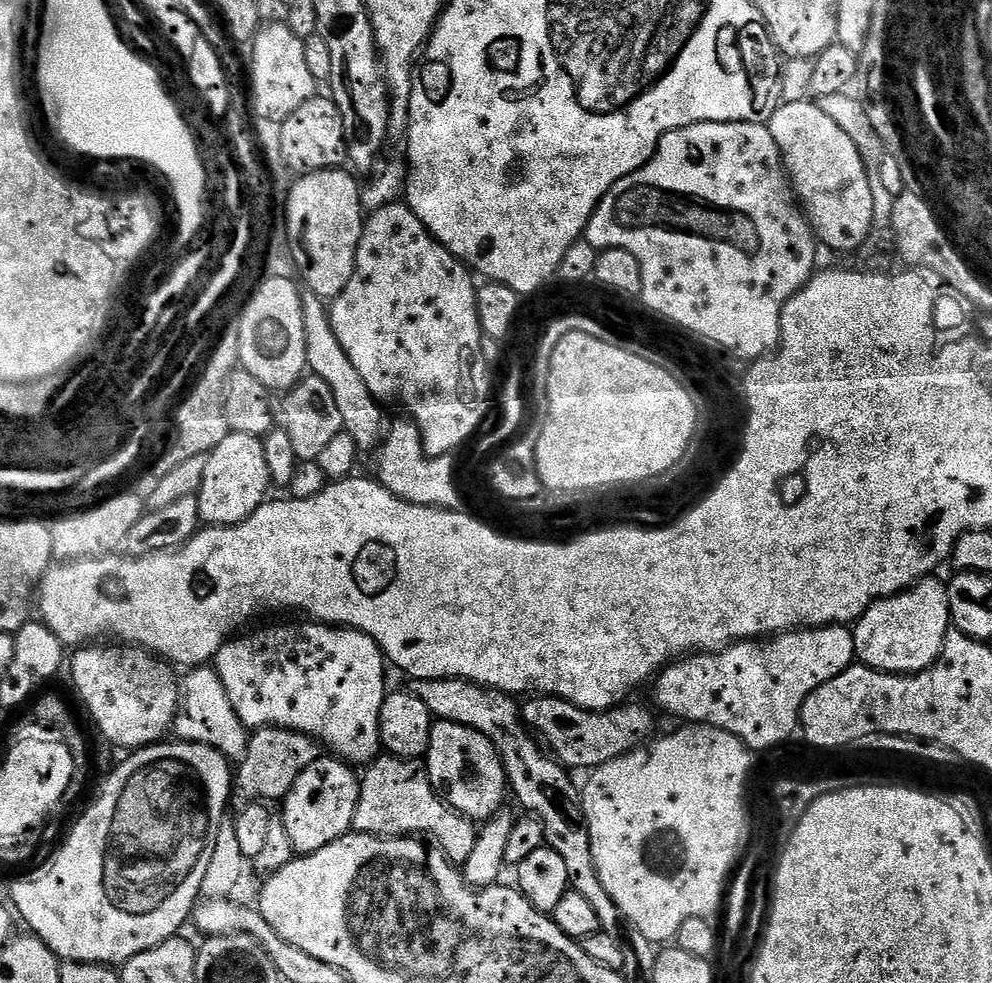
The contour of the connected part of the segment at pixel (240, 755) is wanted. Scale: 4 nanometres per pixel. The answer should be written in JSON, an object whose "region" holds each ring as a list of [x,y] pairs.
{"region":[[[196,666],[189,672],[192,673],[182,680],[182,707],[174,725],[174,732],[180,735],[177,737],[189,744],[210,746],[229,761],[243,760],[248,753],[250,732],[234,710],[226,686],[222,686],[222,678],[212,666]]]}

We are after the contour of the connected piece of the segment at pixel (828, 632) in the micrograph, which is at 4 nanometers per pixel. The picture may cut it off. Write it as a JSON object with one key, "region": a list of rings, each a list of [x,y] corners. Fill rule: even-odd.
{"region":[[[829,625],[827,628],[805,628],[802,636],[808,640],[792,640],[791,635],[777,634],[771,638],[761,639],[759,642],[738,642],[731,648],[724,648],[721,652],[709,652],[707,654],[693,654],[681,662],[670,664],[664,671],[655,679],[656,684],[656,704],[655,707],[661,708],[664,712],[669,712],[672,716],[677,716],[678,719],[684,720],[680,722],[691,722],[693,725],[708,724],[712,728],[721,728],[730,734],[734,734],[738,739],[747,744],[753,753],[767,753],[769,749],[774,749],[780,745],[785,745],[789,732],[795,727],[800,726],[799,706],[801,700],[808,693],[813,693],[819,690],[826,682],[830,682],[834,678],[838,678],[847,668],[851,668],[856,660],[856,647],[854,646],[854,638],[852,637],[853,629],[848,626]]]}

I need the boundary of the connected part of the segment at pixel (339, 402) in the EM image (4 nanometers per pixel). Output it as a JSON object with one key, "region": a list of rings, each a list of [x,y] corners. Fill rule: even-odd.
{"region":[[[311,294],[305,295],[303,297],[304,309],[302,310],[302,322],[304,323],[304,330],[306,336],[306,358],[308,359],[307,371],[311,373],[313,376],[317,376],[318,378],[322,378],[322,382],[326,382],[326,386],[330,386],[330,394],[334,398],[334,412],[338,417],[338,420],[341,420],[342,424],[340,424],[341,429],[345,432],[348,432],[352,438],[356,440],[358,444],[364,444],[364,442],[372,442],[374,441],[380,434],[382,434],[382,428],[380,432],[380,424],[382,422],[380,418],[380,410],[378,407],[378,401],[375,396],[370,394],[370,390],[366,390],[366,382],[362,382],[362,374],[358,374],[358,370],[354,370],[354,362],[350,362],[350,358],[346,355],[346,350],[342,350],[342,344],[338,342],[338,338],[334,334],[334,330],[332,329],[332,323],[330,322],[330,318],[328,317],[329,309],[326,307],[325,301],[321,299],[321,297],[314,296]]]}

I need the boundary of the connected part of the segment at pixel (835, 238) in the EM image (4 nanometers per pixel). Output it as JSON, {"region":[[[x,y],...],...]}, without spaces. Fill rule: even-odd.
{"region":[[[797,98],[782,104],[776,113],[771,113],[773,116],[772,120],[767,121],[768,129],[772,131],[774,142],[780,147],[780,157],[784,160],[788,179],[808,223],[812,225],[817,241],[832,247],[839,254],[862,247],[864,239],[872,232],[872,219],[876,216],[876,196],[872,193],[873,181],[870,179],[869,170],[863,164],[858,146],[855,145],[854,139],[842,130],[842,126],[834,122],[834,118],[822,111],[819,103],[807,104],[803,98]]]}

